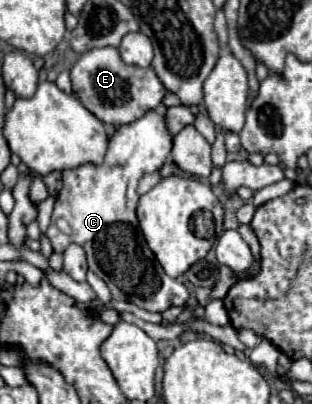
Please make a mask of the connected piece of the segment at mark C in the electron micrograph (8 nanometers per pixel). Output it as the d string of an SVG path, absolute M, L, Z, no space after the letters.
M148 111L142 119L118 127L108 143L102 165L82 165L62 173L62 189L56 195L52 223L46 231L56 253L64 253L70 243L82 245L88 257L88 269L108 285L114 299L122 301L124 291L126 301L158 313L172 305L186 305L188 291L182 279L172 279L164 273L148 249L138 227L134 193L140 177L158 171L170 155L170 149L172 137L162 111Z

